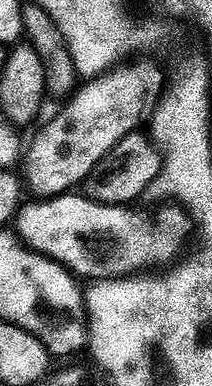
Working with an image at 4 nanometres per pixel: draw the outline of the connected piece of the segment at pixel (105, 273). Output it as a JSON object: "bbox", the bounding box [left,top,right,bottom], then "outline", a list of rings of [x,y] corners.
{"bbox":[17,192,192,280],"outline":[[[78,192],[37,201],[19,209],[17,237],[37,254],[59,262],[82,280],[128,278],[149,271],[149,266],[169,267],[192,229],[192,219],[182,208],[166,210],[159,222],[153,222],[144,211],[134,210],[138,208],[94,202]]]}

